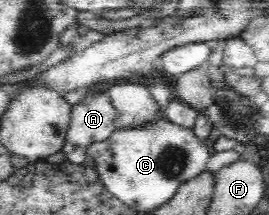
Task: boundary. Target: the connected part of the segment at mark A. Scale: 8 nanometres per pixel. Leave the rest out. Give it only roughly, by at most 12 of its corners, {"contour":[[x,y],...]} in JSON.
{"contour":[[109,91],[86,92],[71,106],[68,149],[110,137],[116,110]]}

